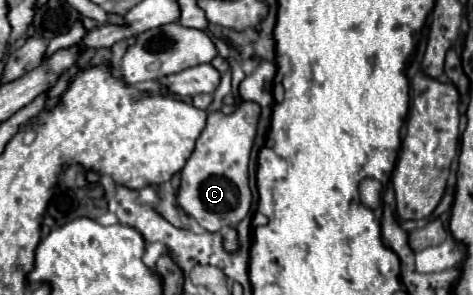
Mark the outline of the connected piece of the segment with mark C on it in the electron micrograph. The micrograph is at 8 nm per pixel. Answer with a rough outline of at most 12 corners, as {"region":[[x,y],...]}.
{"region":[[260,106],[208,112],[176,206],[208,232],[252,206]]}

